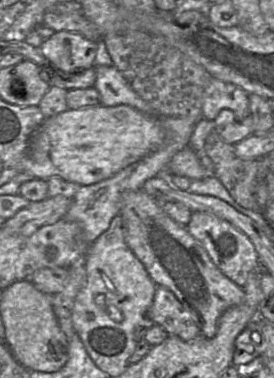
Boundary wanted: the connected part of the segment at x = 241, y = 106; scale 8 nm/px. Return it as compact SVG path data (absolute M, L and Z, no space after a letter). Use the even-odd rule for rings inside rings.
M212 77L203 94L203 118L214 121L224 109L231 110L239 118L248 116L248 93L232 83Z

